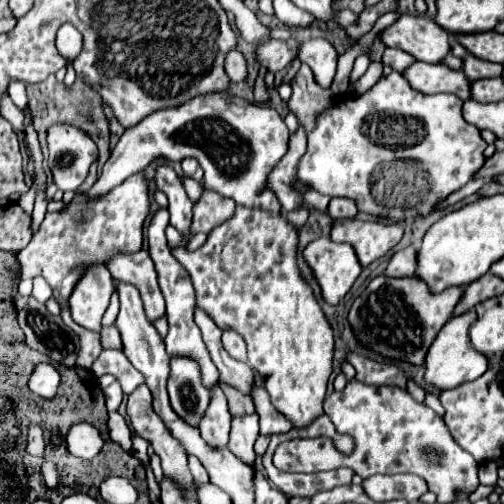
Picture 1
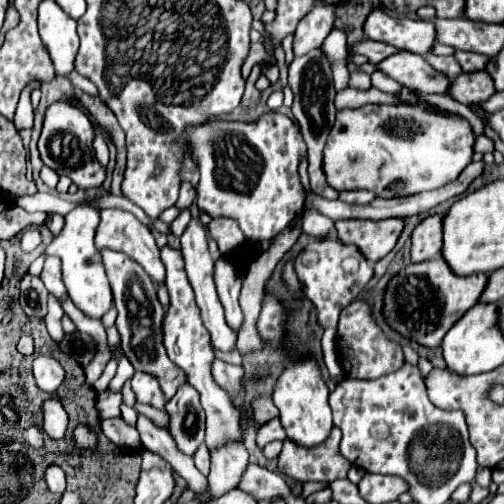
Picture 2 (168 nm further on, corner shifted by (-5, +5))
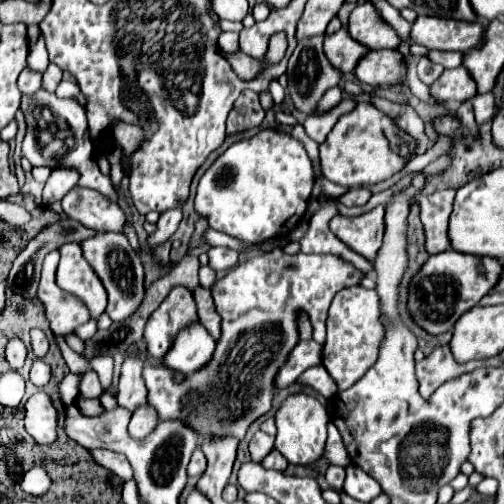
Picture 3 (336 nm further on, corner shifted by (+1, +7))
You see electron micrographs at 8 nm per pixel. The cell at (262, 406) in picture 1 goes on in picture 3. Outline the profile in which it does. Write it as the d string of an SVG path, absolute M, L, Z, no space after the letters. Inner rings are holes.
M256 431L252 441L250 441L250 455L252 455L252 461L254 463L260 463L268 451L274 449L274 437L264 433L264 431Z

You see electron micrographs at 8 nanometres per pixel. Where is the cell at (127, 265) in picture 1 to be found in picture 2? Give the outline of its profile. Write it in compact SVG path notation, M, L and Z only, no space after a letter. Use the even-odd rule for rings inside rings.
M102 209L100 211L100 223L96 231L96 247L98 249L112 249L112 251L122 251L130 255L134 261L142 263L144 271L152 277L154 283L164 283L164 265L160 261L160 249L156 247L156 241L146 225L142 225L132 213L122 211L122 209Z

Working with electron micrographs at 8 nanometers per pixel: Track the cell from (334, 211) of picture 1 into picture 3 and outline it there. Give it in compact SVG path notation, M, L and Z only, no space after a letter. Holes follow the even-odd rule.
M360 187L360 189L350 189L350 191L346 191L344 195L340 195L338 197L338 201L342 203L342 205L346 205L346 207L352 207L352 205L364 205L368 199L370 199L370 189L364 189L364 187Z

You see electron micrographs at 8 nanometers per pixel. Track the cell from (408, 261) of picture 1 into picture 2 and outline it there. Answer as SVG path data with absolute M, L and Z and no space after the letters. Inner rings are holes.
M430 215L422 219L412 233L412 263L428 261L440 255L442 249L442 219L444 215Z

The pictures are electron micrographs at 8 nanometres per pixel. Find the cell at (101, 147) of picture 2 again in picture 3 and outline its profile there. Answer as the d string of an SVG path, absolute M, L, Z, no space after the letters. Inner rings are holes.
M50 63L48 65L48 69L44 71L44 75L42 75L42 89L46 89L46 91L56 91L56 85L62 81L62 69L58 67L58 65L54 65L54 63Z

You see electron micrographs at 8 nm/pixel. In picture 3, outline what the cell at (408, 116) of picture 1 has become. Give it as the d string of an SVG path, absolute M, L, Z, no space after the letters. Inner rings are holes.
M358 103L354 111L338 119L326 141L320 145L322 175L346 189L382 183L404 169L406 159L400 157L402 143L408 145L410 153L416 151L416 139L396 127L388 115L378 111L372 103Z

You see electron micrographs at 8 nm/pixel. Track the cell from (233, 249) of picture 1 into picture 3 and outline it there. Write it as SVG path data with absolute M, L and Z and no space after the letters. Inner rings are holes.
M294 393L280 403L276 411L276 449L294 465L312 465L322 457L326 443L326 425L328 425L328 407L322 405L316 397L306 393Z

